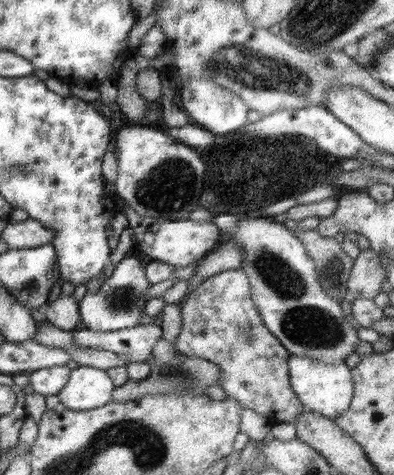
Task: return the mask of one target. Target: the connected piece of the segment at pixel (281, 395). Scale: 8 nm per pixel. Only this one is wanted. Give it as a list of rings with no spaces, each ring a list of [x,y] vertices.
[[[230,270],[217,273],[193,290],[180,305],[181,332],[176,338],[176,351],[189,357],[198,357],[208,360],[220,367],[220,380],[218,384],[229,398],[238,400],[244,409],[252,409],[270,421],[296,422],[296,418],[304,412],[305,406],[300,402],[297,394],[290,384],[288,370],[288,357],[290,353],[272,335],[260,313],[251,299],[251,286],[245,273],[240,270]]]

